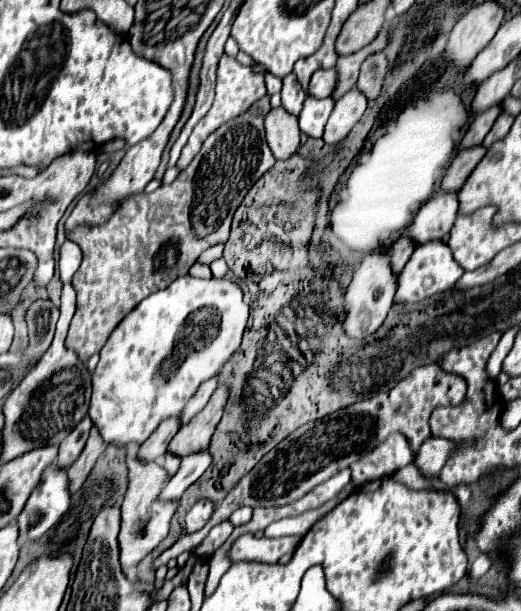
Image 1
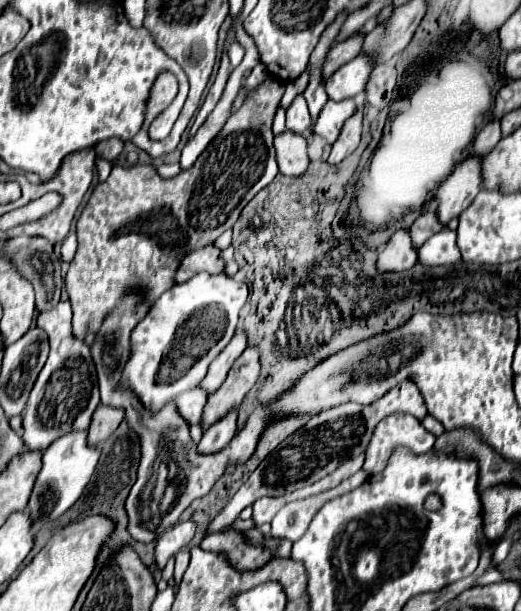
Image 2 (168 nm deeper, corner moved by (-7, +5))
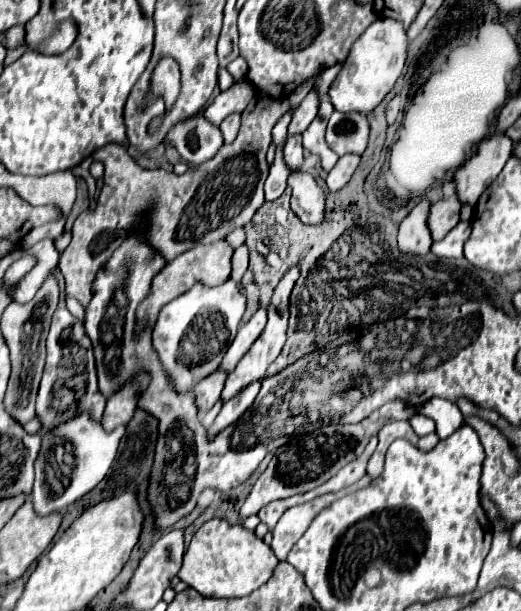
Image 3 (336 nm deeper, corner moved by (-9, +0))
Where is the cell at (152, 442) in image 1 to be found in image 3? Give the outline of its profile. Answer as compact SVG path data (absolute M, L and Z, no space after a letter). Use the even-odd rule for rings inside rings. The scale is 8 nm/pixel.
M218 369L214 371L212 375L204 377L196 389L194 389L194 395L196 395L196 405L200 409L200 413L206 413L210 411L210 407L220 399L220 393L222 393L222 387L224 387L224 381L226 381L228 373L224 369Z

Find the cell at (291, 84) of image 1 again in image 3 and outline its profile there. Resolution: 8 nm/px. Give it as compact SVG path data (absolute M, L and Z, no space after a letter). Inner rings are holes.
M296 135L296 137L290 137L288 143L284 145L284 163L288 167L290 173L294 171L300 171L302 169L302 135Z

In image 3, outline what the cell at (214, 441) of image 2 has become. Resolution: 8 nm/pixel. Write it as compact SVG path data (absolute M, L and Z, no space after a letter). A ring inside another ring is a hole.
M254 381L254 383L250 383L248 387L244 387L244 391L240 391L236 397L232 397L230 401L226 401L226 403L222 405L222 411L218 413L216 421L214 421L212 427L208 429L208 435L214 437L214 435L220 433L224 427L236 423L236 421L244 415L244 411L250 407L250 403L256 399L258 391L260 391L260 381Z

